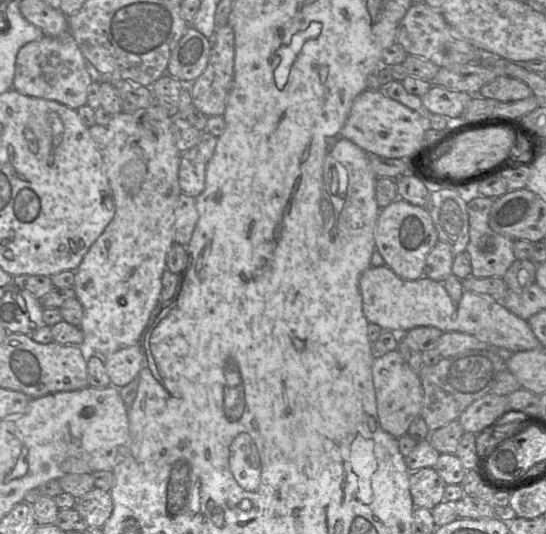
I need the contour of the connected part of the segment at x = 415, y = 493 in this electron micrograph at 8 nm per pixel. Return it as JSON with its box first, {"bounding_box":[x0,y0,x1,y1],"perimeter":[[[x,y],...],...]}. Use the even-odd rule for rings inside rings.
{"bounding_box":[409,467,445,509],"perimeter":[[[433,467],[411,472],[409,487],[414,507],[433,509],[433,507],[443,501],[445,486],[445,482]]]}

